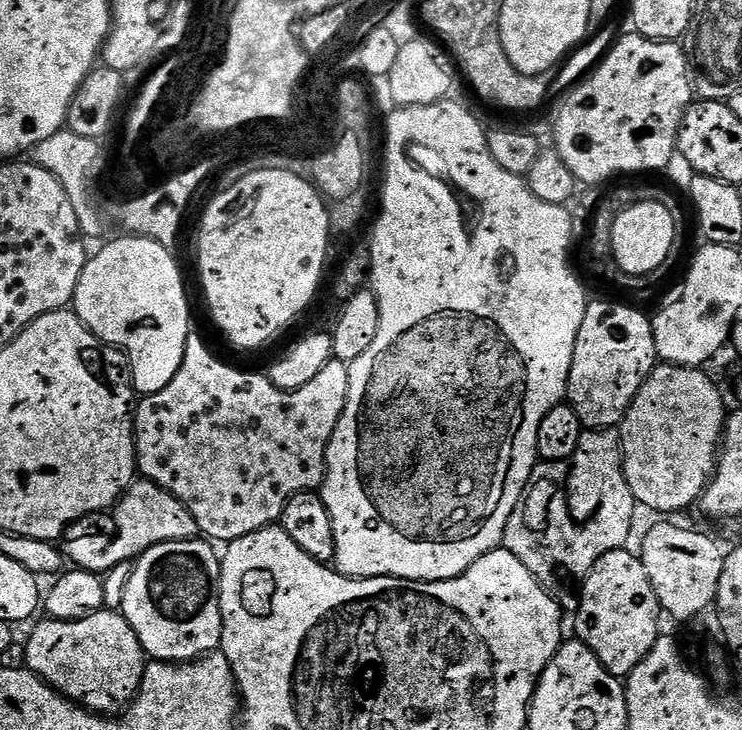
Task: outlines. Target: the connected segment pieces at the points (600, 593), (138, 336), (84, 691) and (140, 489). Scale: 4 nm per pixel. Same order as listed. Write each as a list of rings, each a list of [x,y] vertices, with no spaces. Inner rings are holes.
[[[624,548],[606,554],[594,566],[592,573],[582,582],[584,592],[579,593],[580,608],[574,613],[576,620],[575,635],[587,646],[602,662],[602,666],[611,674],[626,678],[650,654],[657,640],[662,635],[660,616],[662,609],[658,598],[654,594],[654,586],[650,586],[650,578],[646,574],[646,566],[640,561],[635,551],[628,552]]]
[[[124,234],[121,240],[110,241],[93,260],[85,263],[82,278],[76,287],[76,316],[95,334],[101,345],[121,348],[128,355],[128,364],[132,367],[130,384],[141,397],[170,386],[174,374],[178,374],[182,366],[186,342],[193,331],[188,296],[184,293],[184,276],[172,255],[169,249],[150,238]]]
[[[101,610],[90,614],[90,618],[82,618],[81,620],[53,620],[51,618],[44,618],[44,621],[29,634],[28,640],[26,639],[24,659],[28,671],[36,673],[49,688],[55,688],[60,695],[68,697],[68,699],[73,702],[79,702],[83,707],[89,710],[103,710],[108,714],[123,713],[128,705],[135,700],[136,693],[140,691],[140,683],[144,677],[144,669],[146,667],[146,653],[144,647],[138,642],[138,634],[134,634],[130,622],[126,622],[126,618],[123,614],[116,610]]]
[[[137,479],[132,487],[112,505],[110,510],[96,512],[75,520],[64,531],[62,551],[77,569],[106,574],[127,560],[135,561],[146,550],[162,542],[194,540],[201,535],[194,514],[172,492],[167,492],[152,480]]]

